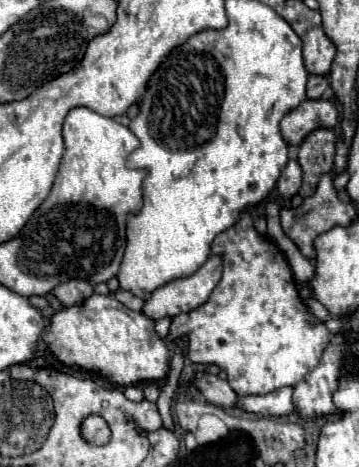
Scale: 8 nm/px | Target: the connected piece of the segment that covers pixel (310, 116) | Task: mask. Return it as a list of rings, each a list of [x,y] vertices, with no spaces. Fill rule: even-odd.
[[[303,101],[297,109],[287,113],[281,121],[283,139],[289,145],[299,145],[311,131],[321,127],[335,127],[339,113],[331,101]]]

